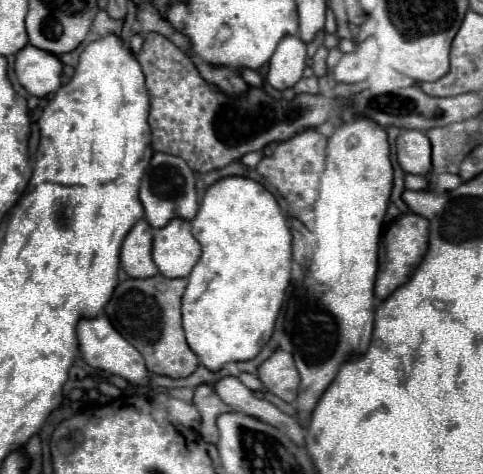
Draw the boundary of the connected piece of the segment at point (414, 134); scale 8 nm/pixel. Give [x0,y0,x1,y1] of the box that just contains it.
[398,131,432,175]

